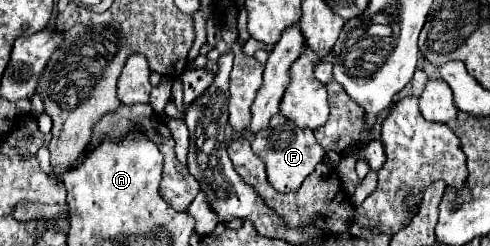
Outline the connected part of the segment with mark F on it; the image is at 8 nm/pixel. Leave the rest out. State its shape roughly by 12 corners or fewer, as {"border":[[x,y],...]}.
{"border":[[276,113],[252,139],[278,191],[324,159],[312,129]]}

